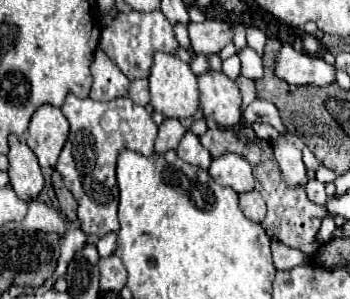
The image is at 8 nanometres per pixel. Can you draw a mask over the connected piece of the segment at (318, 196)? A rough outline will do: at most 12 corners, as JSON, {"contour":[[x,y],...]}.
{"contour":[[315,178],[307,180],[305,190],[315,204],[325,204],[325,186]]}

